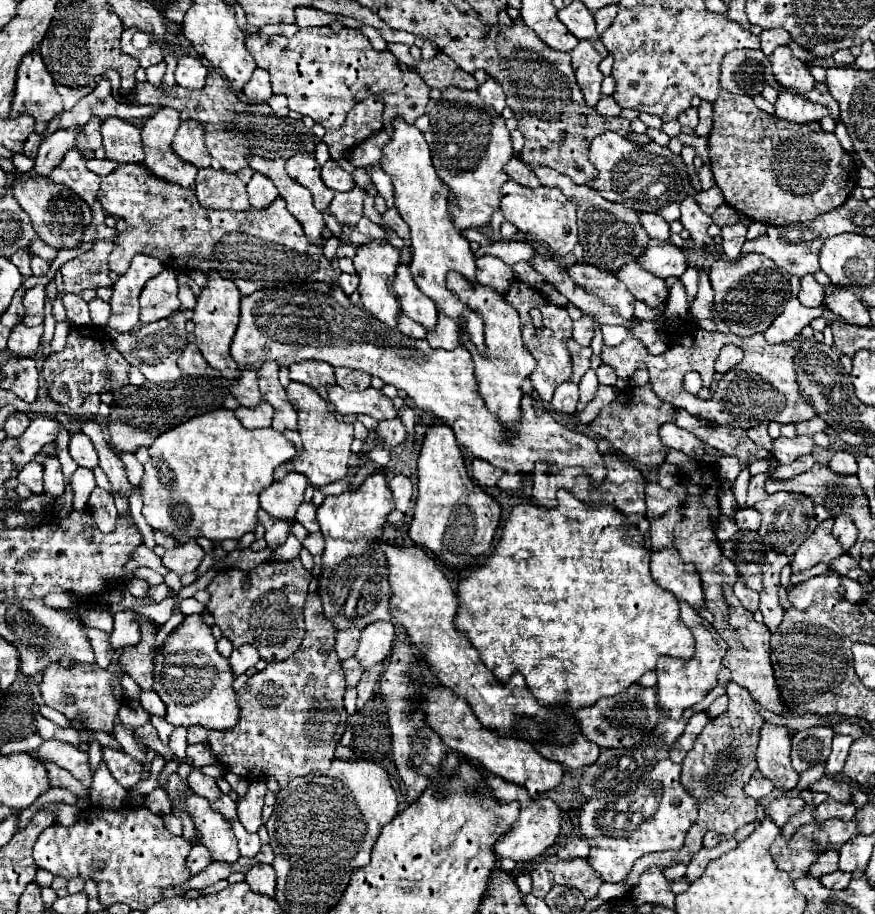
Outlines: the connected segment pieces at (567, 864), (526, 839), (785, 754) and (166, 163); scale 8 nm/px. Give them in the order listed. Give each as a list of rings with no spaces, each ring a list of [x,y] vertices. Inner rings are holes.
[[[555,854],[547,856],[533,872],[531,872],[533,888],[531,894],[537,898],[543,898],[551,886],[565,884],[571,888],[577,888],[583,892],[585,898],[595,898],[599,892],[599,884],[603,884],[601,876],[589,868],[587,858],[575,858],[575,860],[561,860]]]
[[[485,772],[485,776],[489,778],[487,784],[491,786],[493,796],[497,800],[503,800],[503,802],[517,800],[517,802],[521,802],[521,814],[519,814],[517,822],[513,824],[513,828],[509,832],[505,832],[499,838],[499,842],[495,844],[495,854],[499,858],[511,858],[515,862],[529,862],[529,860],[537,858],[539,854],[543,854],[547,848],[551,848],[553,842],[555,842],[555,838],[559,836],[559,830],[561,830],[561,810],[559,810],[559,806],[553,800],[543,798],[543,796],[537,798],[537,800],[533,800],[529,796],[529,792],[525,792],[525,788],[509,784],[509,782],[501,780],[499,776],[493,776],[489,772]]]
[[[763,722],[763,726],[759,728],[757,764],[763,776],[767,776],[777,788],[793,788],[799,780],[799,774],[791,766],[789,750],[789,728]]]
[[[159,108],[157,114],[147,118],[141,128],[143,152],[145,152],[145,166],[159,178],[177,182],[183,188],[195,188],[197,168],[193,164],[181,160],[173,148],[171,140],[177,134],[177,126],[181,124],[179,112],[173,108]]]

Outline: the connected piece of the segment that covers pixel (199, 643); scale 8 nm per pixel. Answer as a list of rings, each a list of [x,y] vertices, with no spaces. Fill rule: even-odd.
[[[187,616],[165,640],[165,648],[155,660],[153,690],[167,706],[165,720],[171,726],[205,726],[211,730],[231,730],[239,720],[237,694],[233,690],[233,672],[227,658],[217,652],[211,626],[201,616]]]

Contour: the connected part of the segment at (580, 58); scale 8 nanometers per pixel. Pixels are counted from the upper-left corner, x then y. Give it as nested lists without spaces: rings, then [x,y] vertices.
[[[581,40],[579,46],[573,48],[569,54],[571,54],[577,84],[585,96],[585,102],[589,106],[595,106],[597,100],[601,98],[601,82],[603,82],[603,74],[599,70],[601,56],[593,50],[589,40]]]

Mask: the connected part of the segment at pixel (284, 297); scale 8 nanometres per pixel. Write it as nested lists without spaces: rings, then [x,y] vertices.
[[[305,282],[305,284],[295,284],[291,288],[271,288],[271,290],[257,290],[251,296],[241,298],[241,322],[235,332],[233,344],[231,344],[231,356],[239,366],[257,366],[267,360],[277,362],[279,366],[291,366],[295,362],[313,358],[313,360],[323,360],[333,366],[345,366],[351,370],[361,370],[371,376],[381,378],[385,384],[393,384],[397,390],[405,390],[407,396],[415,402],[417,408],[421,408],[427,414],[433,414],[439,418],[443,424],[451,426],[457,438],[457,444],[463,448],[473,448],[473,456],[487,460],[489,464],[503,468],[505,472],[533,472],[533,464],[537,460],[545,462],[555,462],[557,466],[583,466],[587,468],[585,472],[591,476],[593,484],[601,484],[605,478],[605,466],[601,460],[601,454],[597,452],[595,440],[569,430],[567,426],[559,424],[553,420],[549,412],[543,416],[537,416],[533,410],[531,398],[525,394],[521,408],[523,408],[523,418],[521,424],[511,432],[499,424],[497,416],[491,414],[485,408],[483,398],[479,396],[477,390],[477,380],[475,380],[475,368],[473,368],[473,358],[467,348],[455,348],[455,350],[435,350],[427,344],[427,340],[413,340],[401,334],[399,330],[387,328],[383,322],[375,320],[367,310],[351,304],[349,296],[333,282]]]

